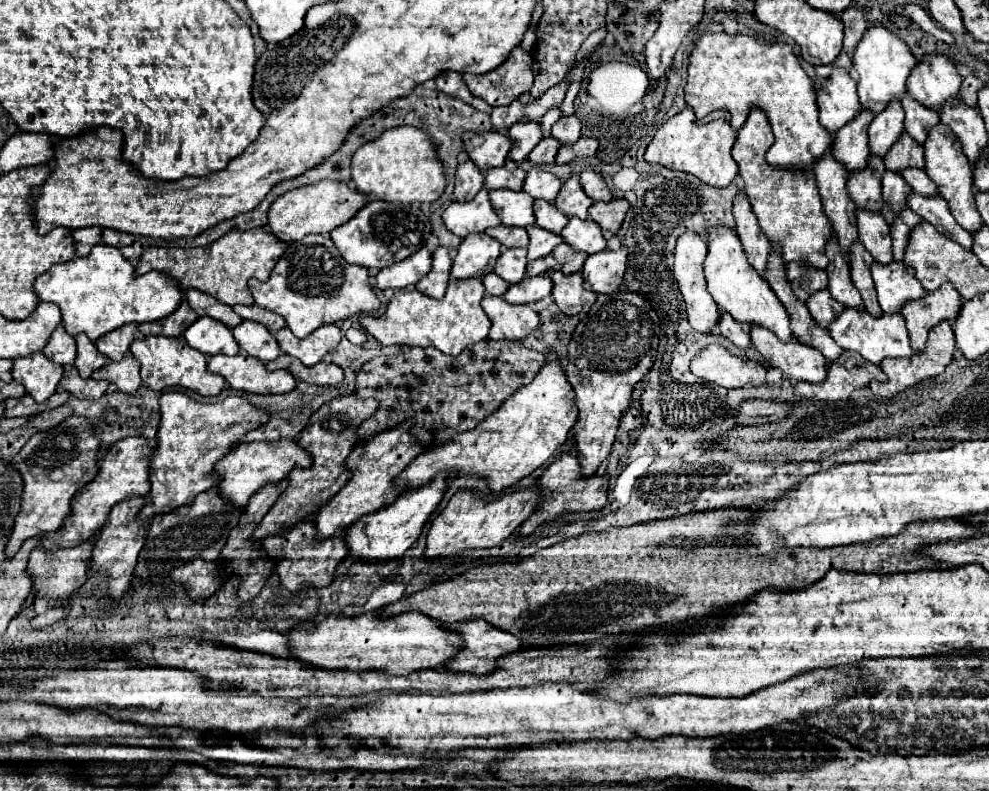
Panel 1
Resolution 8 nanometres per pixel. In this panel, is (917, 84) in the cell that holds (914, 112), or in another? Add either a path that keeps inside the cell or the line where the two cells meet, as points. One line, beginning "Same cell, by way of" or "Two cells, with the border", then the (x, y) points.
Two cells, with the border (907, 92), (909, 95), (911, 95), (912, 98), (917, 99), (919, 103), (926, 105), (929, 109), (934, 109), (938, 114), (940, 114)

